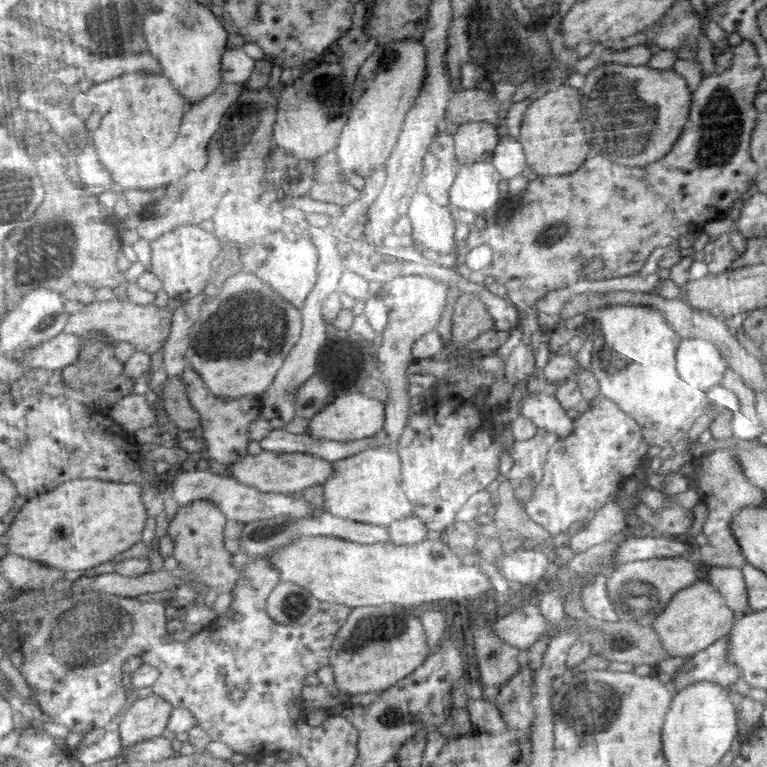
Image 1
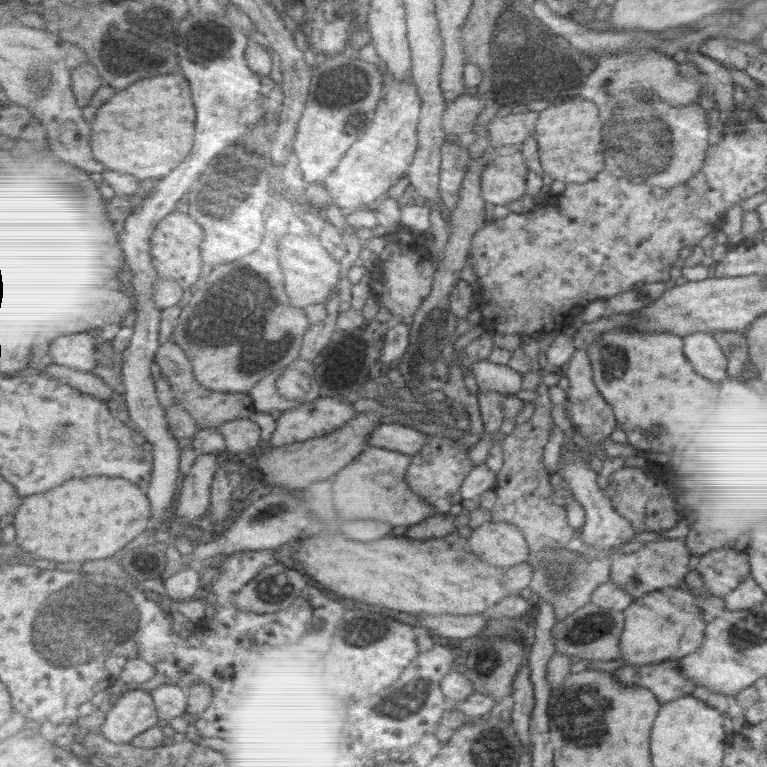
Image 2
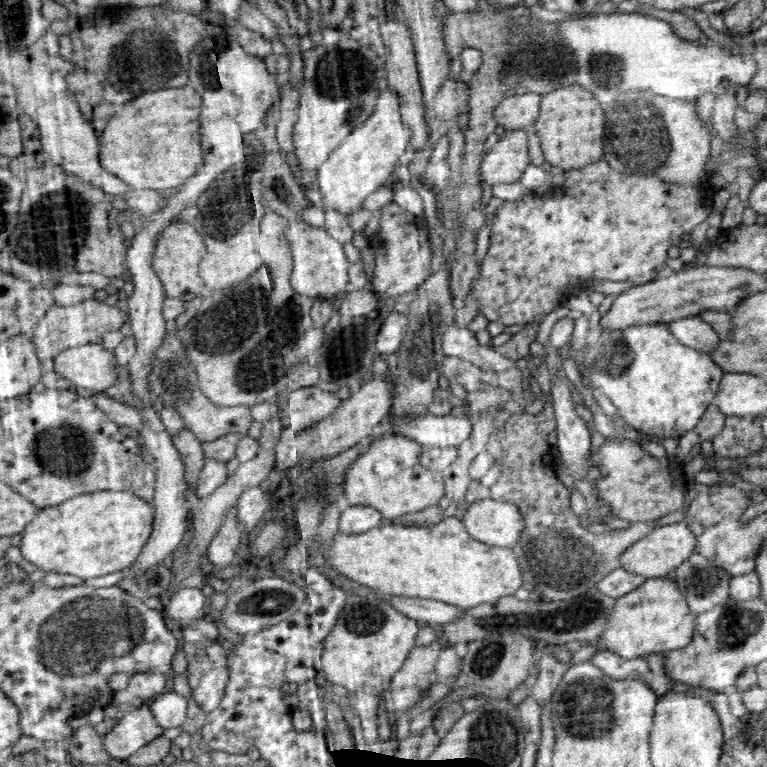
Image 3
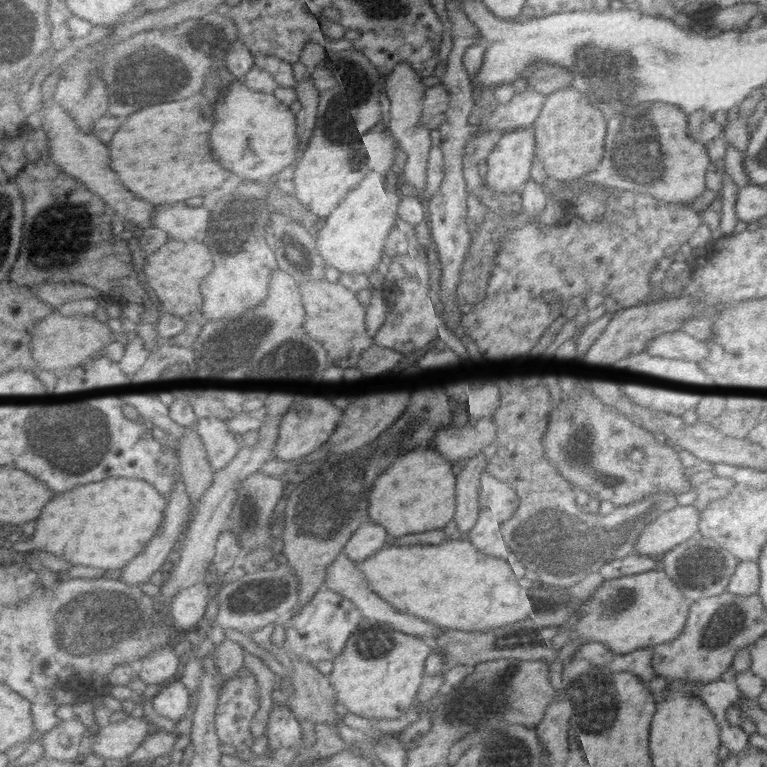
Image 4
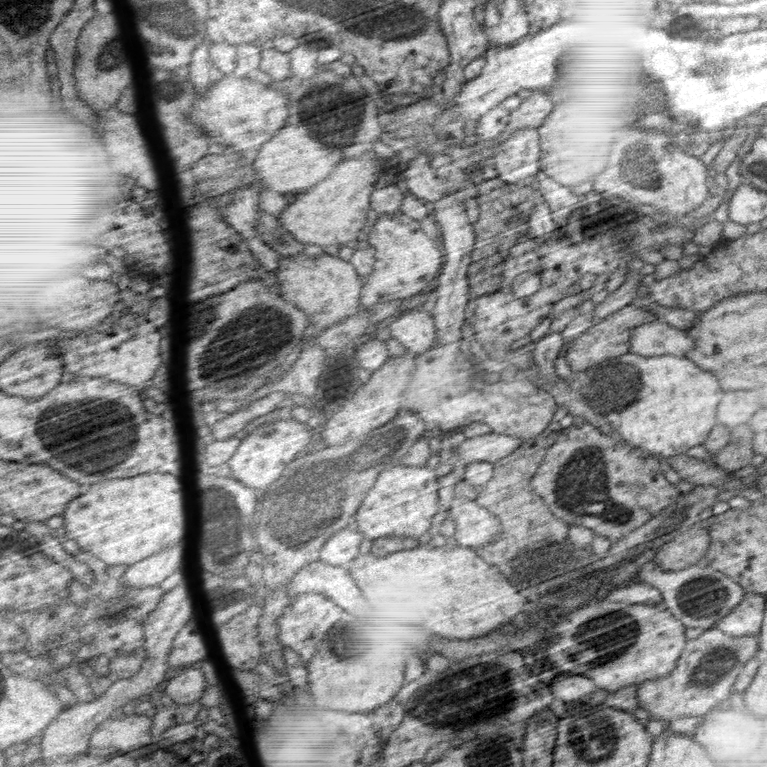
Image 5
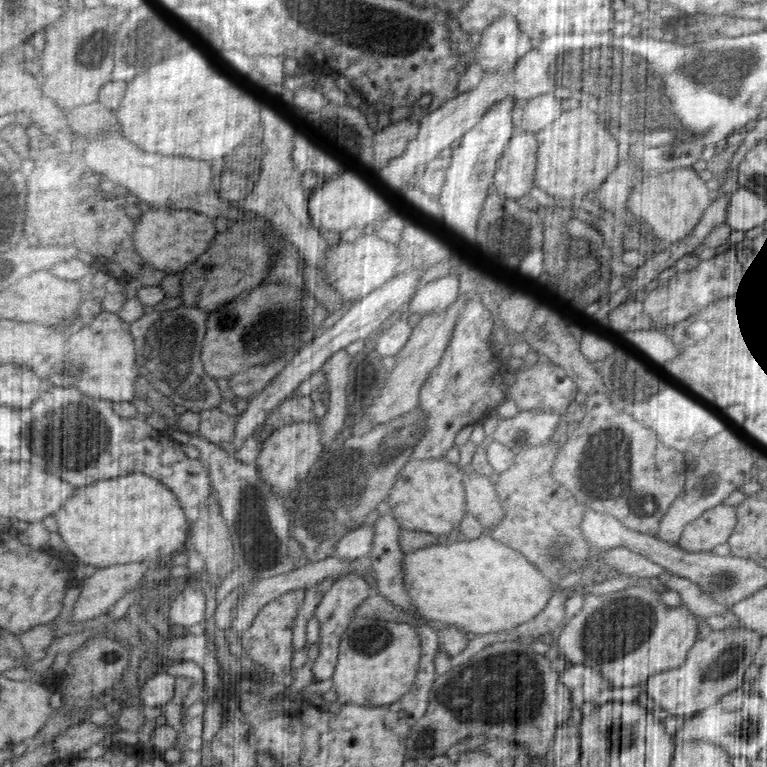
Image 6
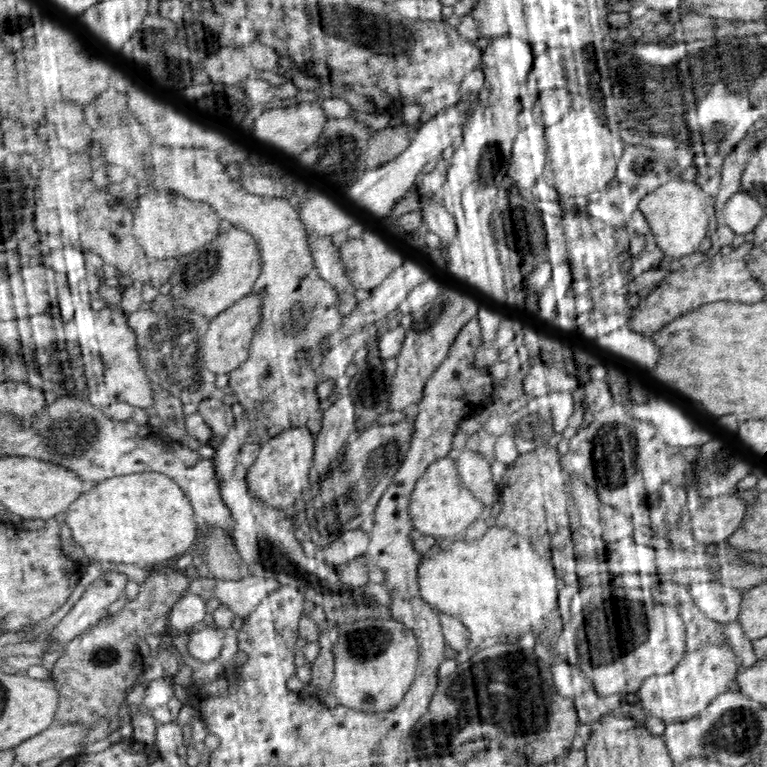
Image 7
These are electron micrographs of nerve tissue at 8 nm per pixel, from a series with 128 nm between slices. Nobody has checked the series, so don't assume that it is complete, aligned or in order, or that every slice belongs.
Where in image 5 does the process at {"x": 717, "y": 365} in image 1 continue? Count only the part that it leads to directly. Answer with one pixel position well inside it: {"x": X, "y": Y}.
{"x": 655, "y": 339}

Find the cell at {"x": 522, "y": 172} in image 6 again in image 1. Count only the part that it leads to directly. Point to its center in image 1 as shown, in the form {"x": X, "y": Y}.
{"x": 477, "y": 189}

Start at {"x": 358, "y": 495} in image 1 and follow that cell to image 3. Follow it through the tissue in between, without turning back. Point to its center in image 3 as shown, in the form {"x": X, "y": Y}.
{"x": 390, "y": 477}

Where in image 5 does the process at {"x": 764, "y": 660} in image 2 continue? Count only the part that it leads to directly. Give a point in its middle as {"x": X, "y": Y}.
{"x": 702, "y": 681}

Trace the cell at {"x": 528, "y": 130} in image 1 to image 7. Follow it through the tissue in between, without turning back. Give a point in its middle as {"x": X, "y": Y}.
{"x": 582, "y": 157}

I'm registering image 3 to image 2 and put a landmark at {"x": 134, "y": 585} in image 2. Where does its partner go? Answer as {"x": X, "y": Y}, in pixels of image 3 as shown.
{"x": 137, "y": 599}

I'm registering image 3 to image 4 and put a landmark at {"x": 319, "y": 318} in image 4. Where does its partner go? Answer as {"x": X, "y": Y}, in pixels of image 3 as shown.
{"x": 310, "y": 267}

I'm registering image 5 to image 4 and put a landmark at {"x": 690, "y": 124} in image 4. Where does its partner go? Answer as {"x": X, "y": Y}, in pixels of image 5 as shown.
{"x": 689, "y": 133}

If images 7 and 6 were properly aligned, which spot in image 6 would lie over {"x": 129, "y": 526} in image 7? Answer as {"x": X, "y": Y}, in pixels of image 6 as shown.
{"x": 128, "y": 528}

